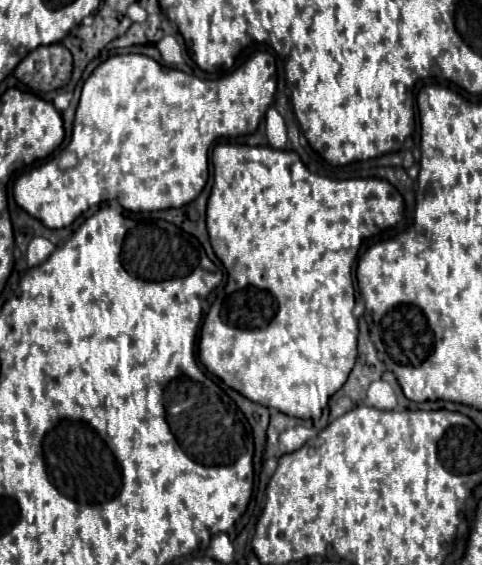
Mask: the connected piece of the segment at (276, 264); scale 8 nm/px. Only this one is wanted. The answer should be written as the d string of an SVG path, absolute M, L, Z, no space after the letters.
M217 145L213 149L213 169L215 169L215 183L213 191L207 203L207 231L211 237L211 247L217 255L217 259L223 263L227 271L227 285L225 295L217 297L207 313L207 319L201 329L199 337L199 359L205 365L205 369L213 375L217 375L225 385L241 393L243 397L261 403L265 407L273 407L285 415L301 417L301 419L319 419L323 409L327 407L333 393L337 393L357 359L358 322L353 315L355 307L355 291L351 281L351 267L357 257L357 251L361 243L373 235L379 235L387 229L393 229L397 223L401 223L405 213L405 203L399 191L381 179L345 179L335 181L321 175L313 175L293 151L279 151L269 147L247 147L247 145Z

